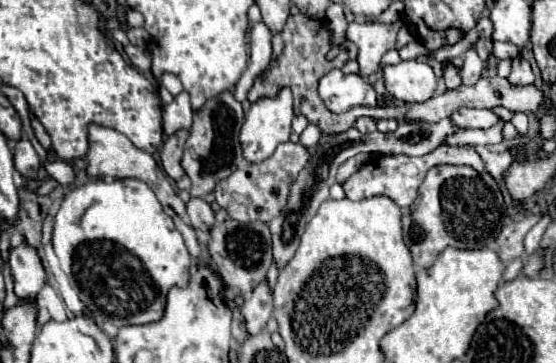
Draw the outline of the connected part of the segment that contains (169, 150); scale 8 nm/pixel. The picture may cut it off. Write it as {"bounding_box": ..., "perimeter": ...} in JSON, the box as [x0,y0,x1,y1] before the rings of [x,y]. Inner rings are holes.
{"bounding_box":[160,129,188,181],"perimeter":[[[180,129],[172,135],[168,135],[164,141],[162,153],[160,153],[162,167],[174,181],[178,181],[184,175],[184,169],[180,167],[180,159],[182,159],[182,149],[184,149],[186,137],[188,137],[188,129]]]}

